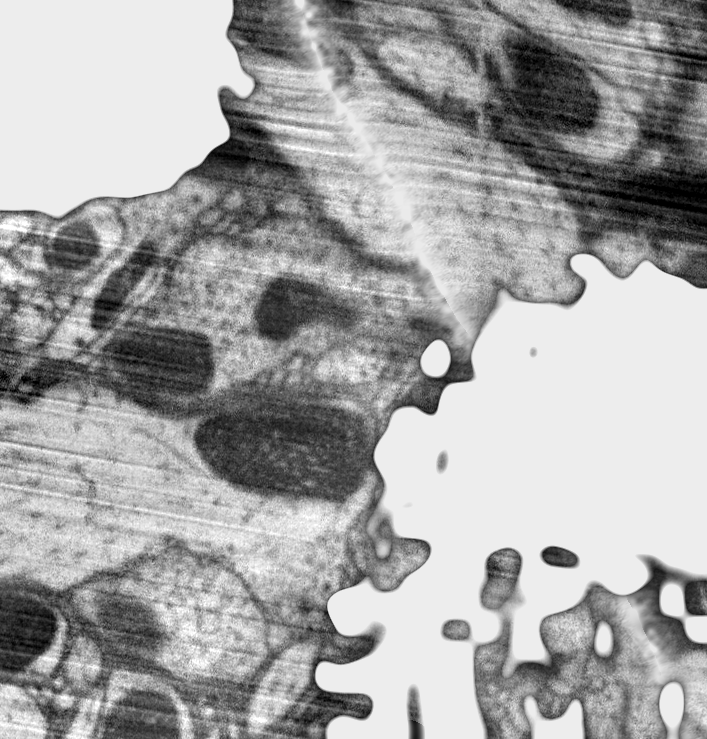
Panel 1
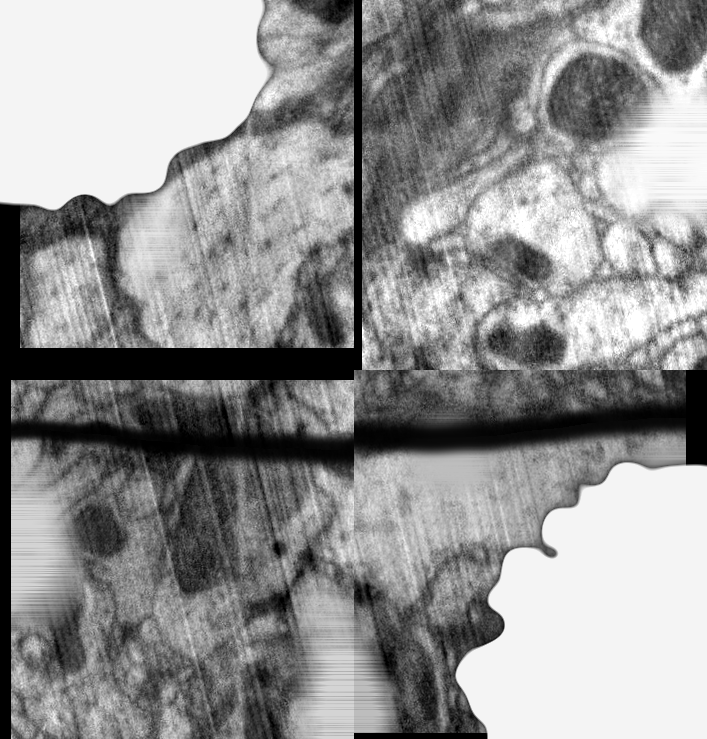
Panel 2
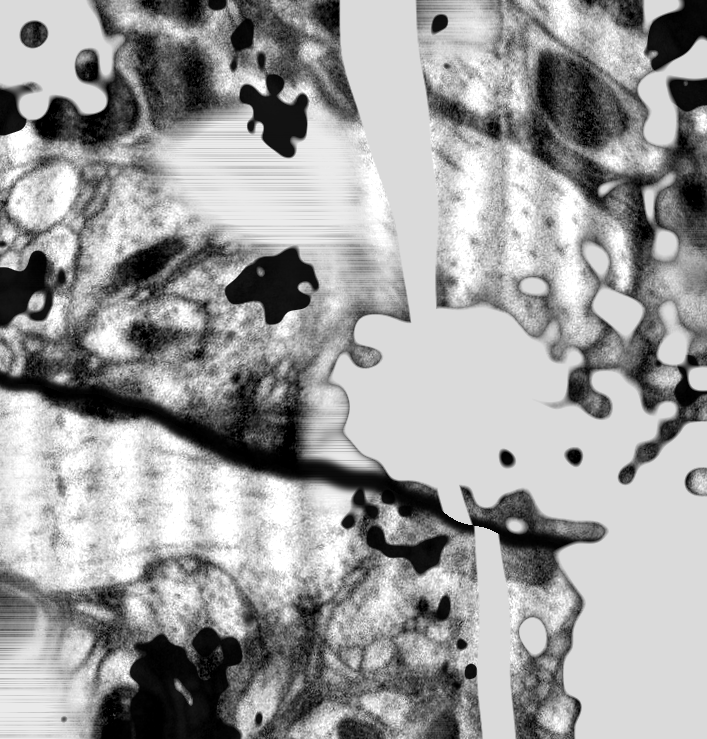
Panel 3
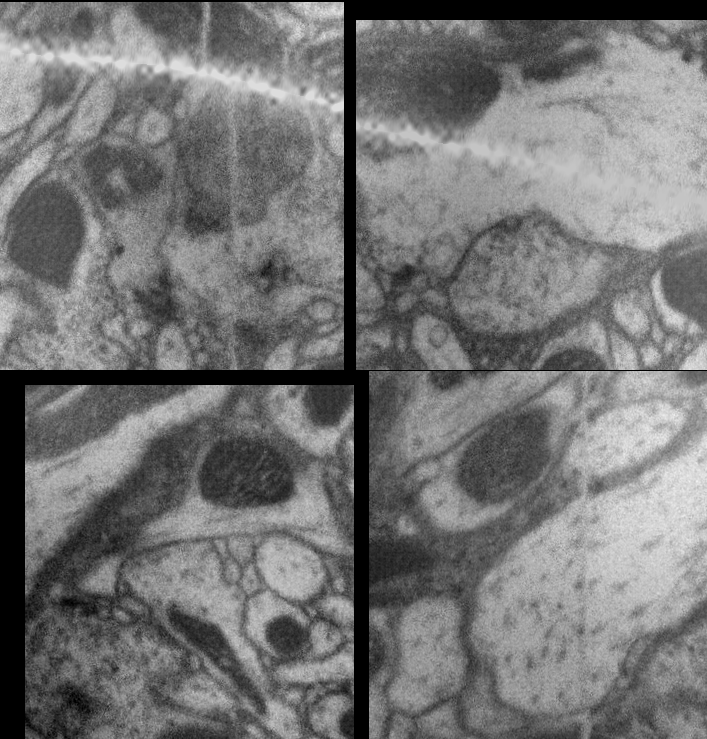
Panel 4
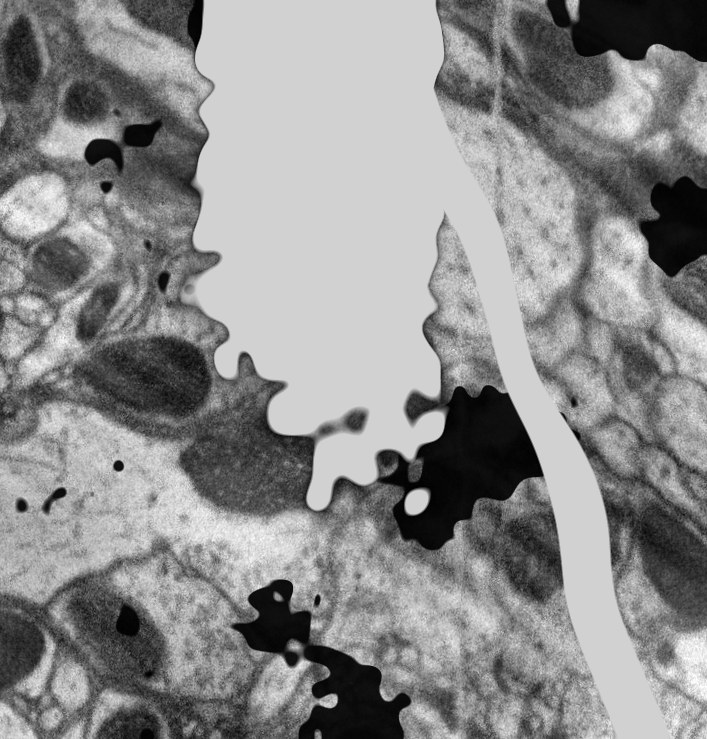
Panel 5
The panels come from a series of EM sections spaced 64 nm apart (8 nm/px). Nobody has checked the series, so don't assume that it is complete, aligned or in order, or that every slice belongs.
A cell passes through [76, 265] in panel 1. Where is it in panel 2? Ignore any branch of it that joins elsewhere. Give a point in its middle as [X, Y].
[624, 245]

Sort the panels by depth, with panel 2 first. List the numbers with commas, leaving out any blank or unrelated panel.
2, 3, 4, 1, 5

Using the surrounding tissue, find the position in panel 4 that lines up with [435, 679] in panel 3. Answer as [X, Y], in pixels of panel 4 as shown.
[261, 326]

